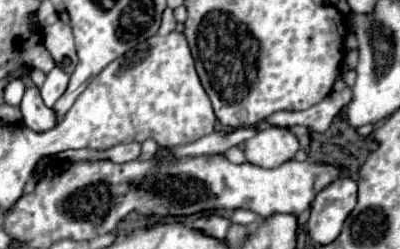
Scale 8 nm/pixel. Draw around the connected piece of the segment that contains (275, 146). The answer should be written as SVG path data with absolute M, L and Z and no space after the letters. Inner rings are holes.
M266 127L244 143L248 163L258 167L278 167L290 161L298 149L298 139L282 127Z

